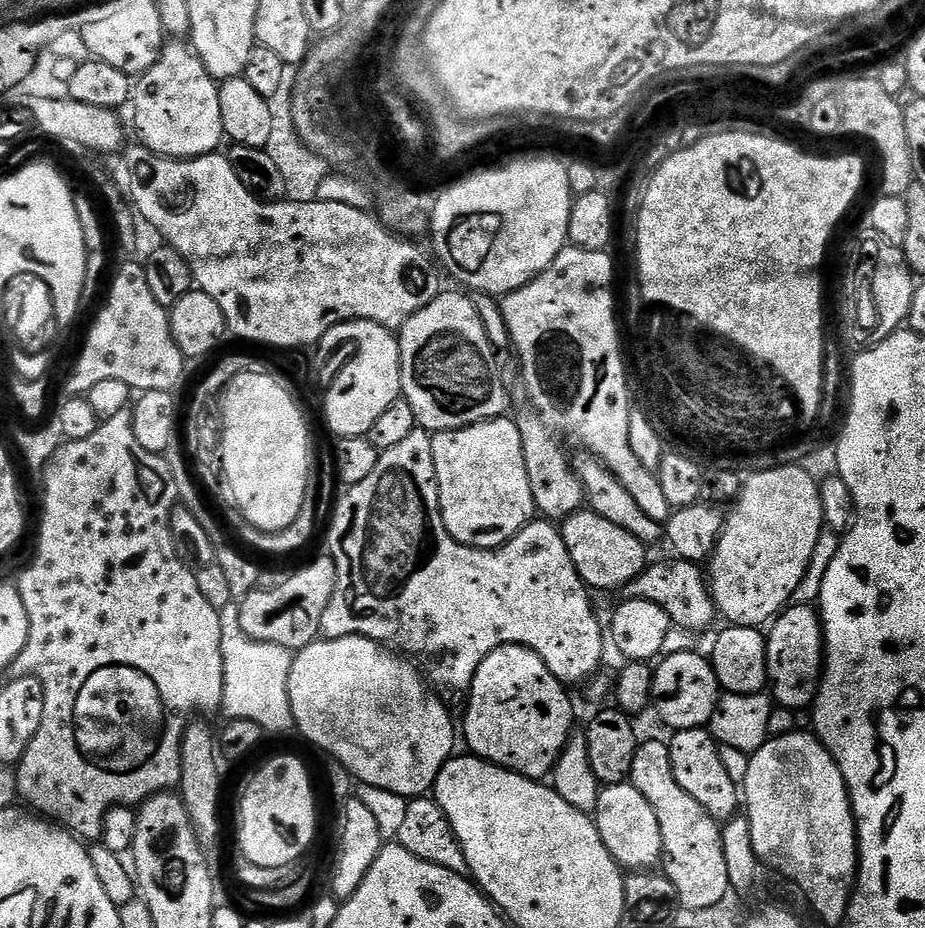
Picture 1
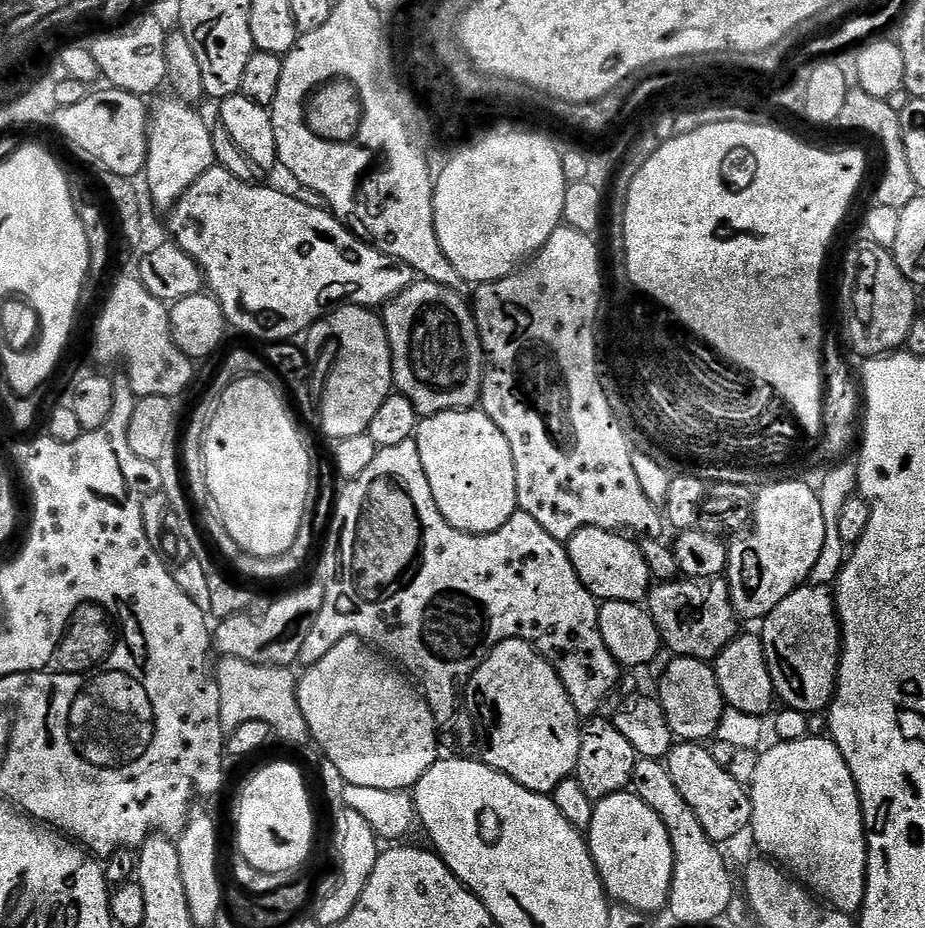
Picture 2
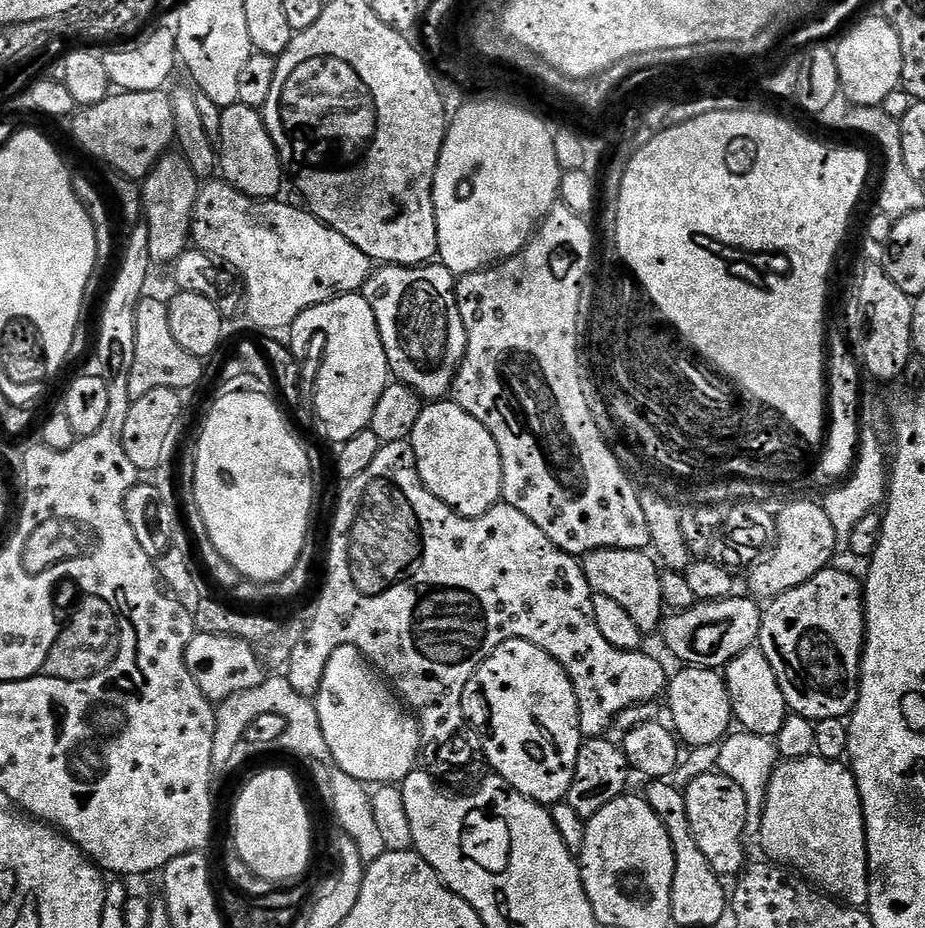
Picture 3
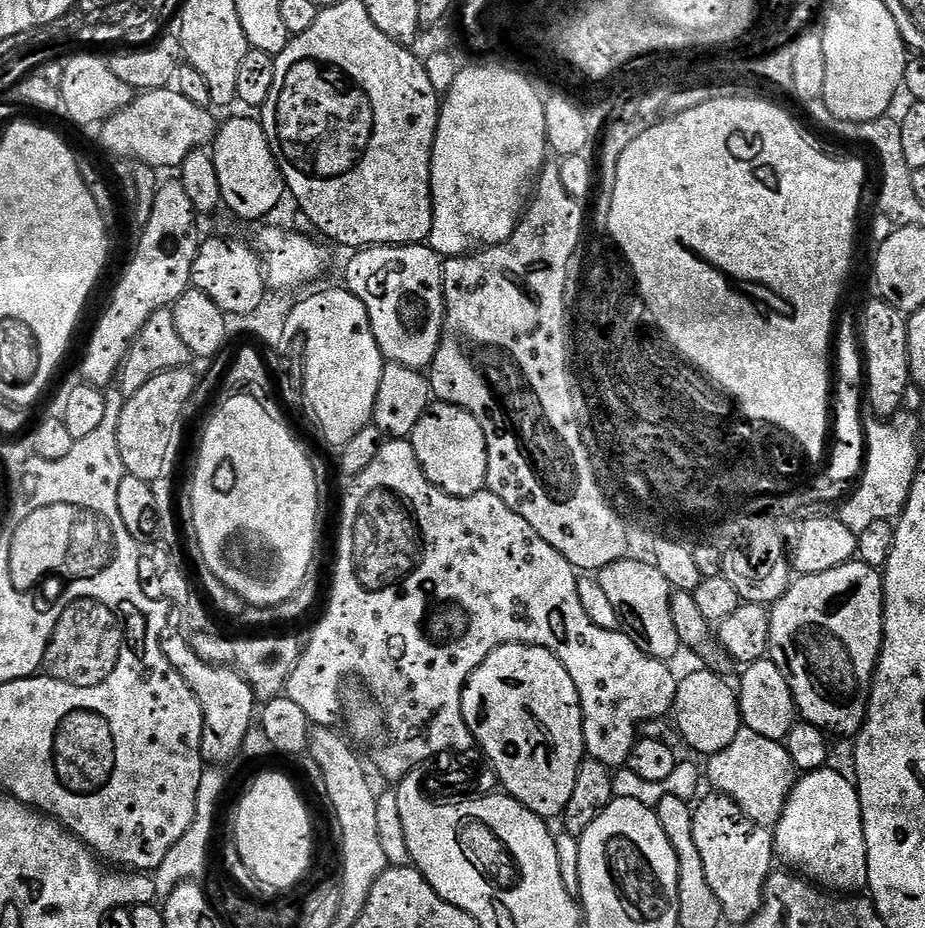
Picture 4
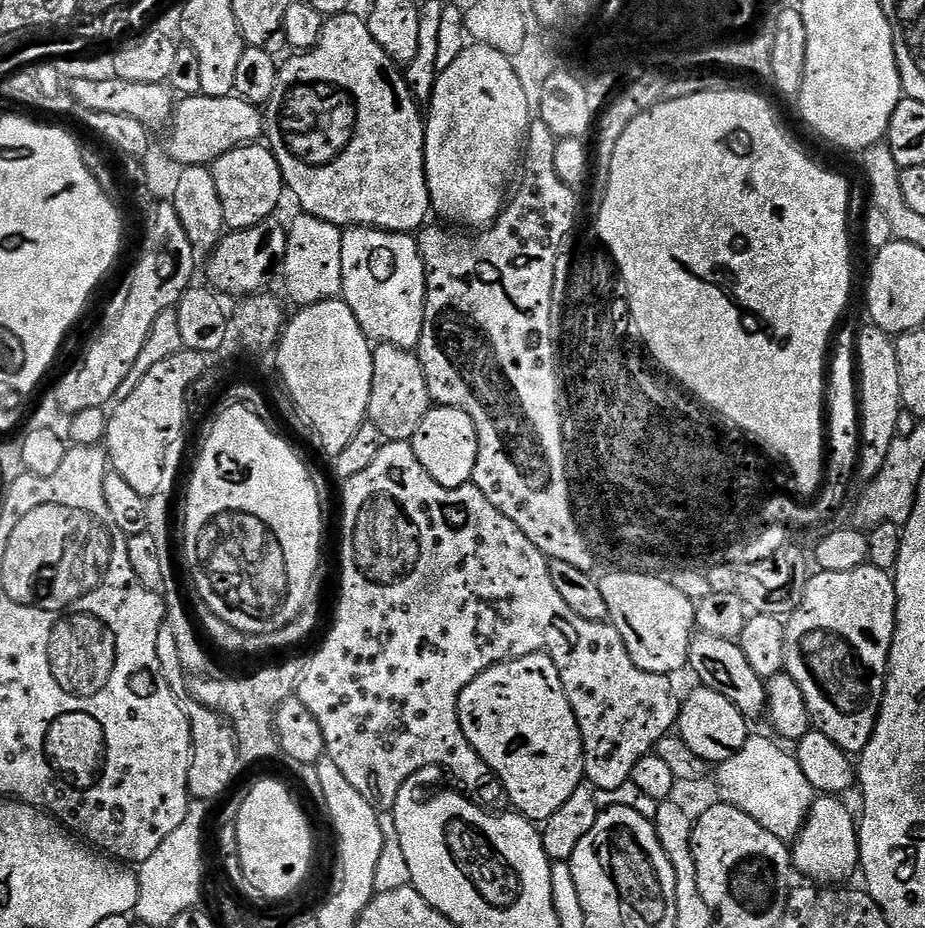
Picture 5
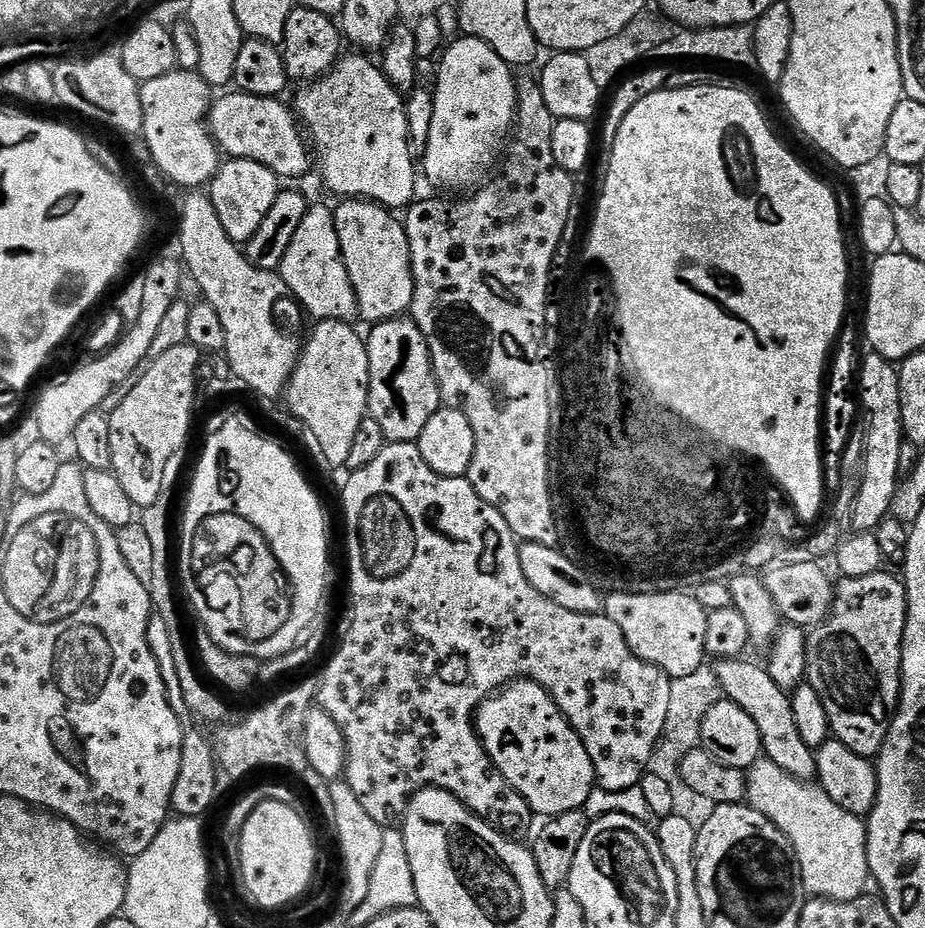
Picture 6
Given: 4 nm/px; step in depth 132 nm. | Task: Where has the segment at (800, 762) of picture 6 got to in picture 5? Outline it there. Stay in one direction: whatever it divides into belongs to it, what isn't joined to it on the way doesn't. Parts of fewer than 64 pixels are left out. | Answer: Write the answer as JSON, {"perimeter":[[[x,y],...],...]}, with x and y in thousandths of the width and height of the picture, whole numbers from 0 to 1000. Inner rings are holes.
{"perimeter":[[[754,680],[748,686],[744,719],[755,726],[758,738],[785,752],[785,756],[794,756],[794,761],[804,770],[804,775],[816,778],[830,766],[830,742],[828,735],[819,726],[815,726],[811,713],[806,713],[806,705],[802,705],[799,693],[785,688],[772,688],[769,683]]]}

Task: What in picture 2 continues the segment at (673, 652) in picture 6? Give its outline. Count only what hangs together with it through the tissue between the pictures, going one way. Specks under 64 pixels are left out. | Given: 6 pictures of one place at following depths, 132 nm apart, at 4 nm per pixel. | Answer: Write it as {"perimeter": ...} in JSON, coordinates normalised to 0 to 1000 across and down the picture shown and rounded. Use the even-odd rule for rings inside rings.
{"perimeter":[[[630,569],[612,583],[614,600],[634,636],[645,648],[693,650],[706,628],[705,616],[698,610],[691,585],[678,582],[678,577],[659,569]]]}

